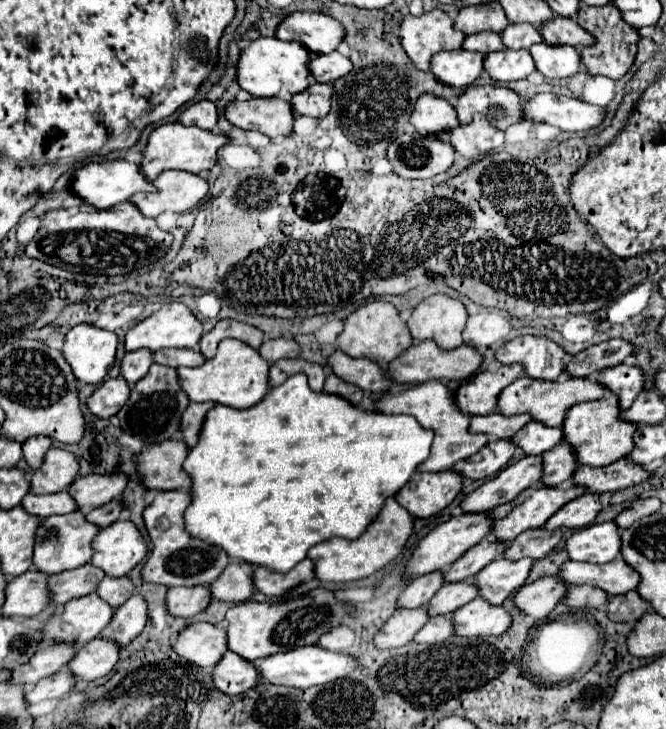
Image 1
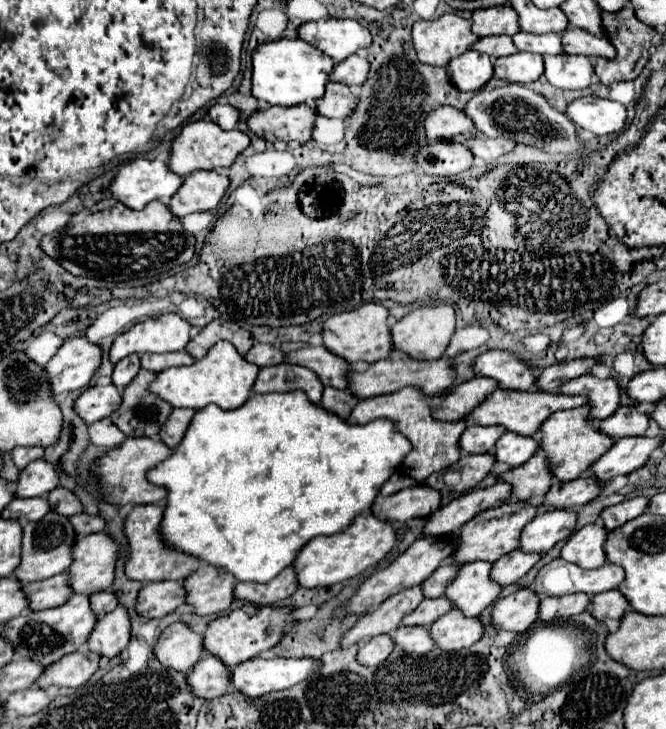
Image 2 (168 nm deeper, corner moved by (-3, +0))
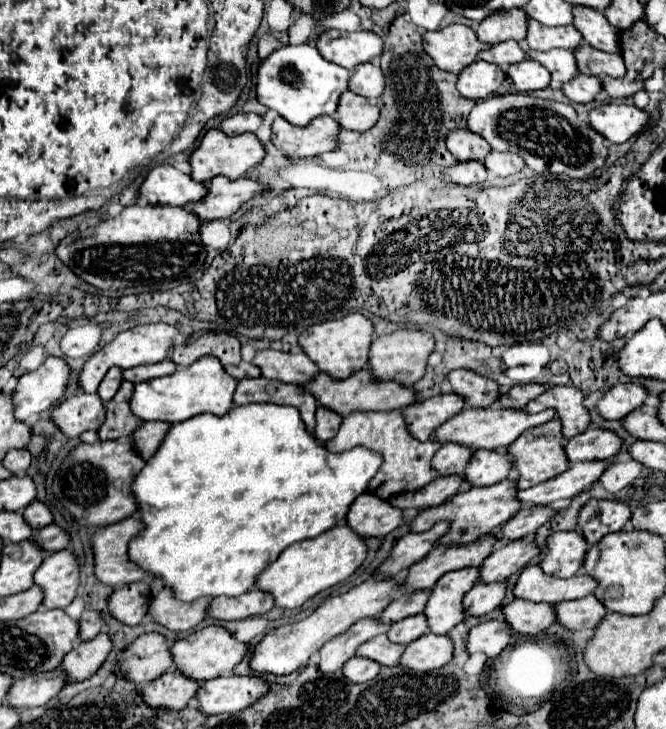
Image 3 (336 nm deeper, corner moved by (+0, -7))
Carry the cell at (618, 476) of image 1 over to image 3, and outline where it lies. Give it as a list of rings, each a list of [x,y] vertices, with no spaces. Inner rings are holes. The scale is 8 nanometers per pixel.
[[[521,506],[511,520],[505,522],[505,526],[495,534],[497,540],[521,540],[527,536],[533,536],[539,526],[551,520],[555,510],[543,508],[543,506]]]

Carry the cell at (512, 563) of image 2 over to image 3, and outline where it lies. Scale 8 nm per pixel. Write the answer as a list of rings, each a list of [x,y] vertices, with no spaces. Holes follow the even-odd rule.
[[[505,582],[499,584],[475,584],[463,598],[465,620],[481,618],[495,610],[505,596]]]

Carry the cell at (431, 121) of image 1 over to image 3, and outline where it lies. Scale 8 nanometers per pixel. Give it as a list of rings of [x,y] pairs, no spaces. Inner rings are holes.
[[[451,130],[447,136],[447,148],[461,162],[485,160],[485,156],[491,152],[491,146],[469,130]]]

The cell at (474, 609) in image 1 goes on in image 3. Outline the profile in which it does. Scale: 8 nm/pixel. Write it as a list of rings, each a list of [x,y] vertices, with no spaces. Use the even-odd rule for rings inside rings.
[[[431,632],[407,644],[397,666],[413,672],[431,672],[445,666],[453,656],[453,642],[447,636],[433,636]]]

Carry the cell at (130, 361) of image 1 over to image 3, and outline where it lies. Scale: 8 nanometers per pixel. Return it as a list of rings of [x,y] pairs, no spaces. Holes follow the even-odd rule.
[[[111,368],[111,370],[105,374],[105,378],[103,378],[103,382],[99,384],[99,390],[97,390],[97,394],[99,394],[99,398],[101,398],[103,402],[109,402],[109,400],[115,396],[119,384],[123,382],[121,372],[123,372],[121,368]]]

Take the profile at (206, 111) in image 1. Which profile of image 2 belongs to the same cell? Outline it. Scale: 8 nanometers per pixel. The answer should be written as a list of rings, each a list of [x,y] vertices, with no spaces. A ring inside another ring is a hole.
[[[216,103],[208,109],[208,117],[222,129],[234,129],[238,121],[238,109],[228,103]]]

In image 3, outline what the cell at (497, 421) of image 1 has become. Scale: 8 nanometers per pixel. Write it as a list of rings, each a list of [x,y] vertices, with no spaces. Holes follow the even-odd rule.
[[[443,444],[443,446],[435,452],[435,456],[433,456],[433,460],[431,460],[431,468],[433,468],[439,476],[461,476],[469,456],[471,456],[471,450],[465,448],[465,446]]]

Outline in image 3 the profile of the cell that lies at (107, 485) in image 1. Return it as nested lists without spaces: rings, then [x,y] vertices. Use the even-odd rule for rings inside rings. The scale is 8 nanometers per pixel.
[[[33,500],[25,510],[23,510],[23,518],[25,522],[31,526],[31,528],[43,528],[43,526],[49,526],[53,522],[53,516],[49,512],[49,508],[39,502],[39,500]]]

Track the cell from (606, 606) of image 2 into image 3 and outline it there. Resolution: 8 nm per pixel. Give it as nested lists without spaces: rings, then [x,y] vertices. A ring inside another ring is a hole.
[[[593,594],[569,602],[553,604],[553,610],[555,610],[555,620],[569,630],[595,628],[599,620],[605,616],[605,606]]]

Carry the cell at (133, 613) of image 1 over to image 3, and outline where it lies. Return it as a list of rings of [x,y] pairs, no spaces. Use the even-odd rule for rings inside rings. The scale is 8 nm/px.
[[[101,632],[95,640],[79,644],[71,652],[67,652],[59,668],[63,670],[69,682],[71,680],[81,682],[99,670],[99,666],[105,662],[109,652],[111,652],[111,640],[105,632]]]

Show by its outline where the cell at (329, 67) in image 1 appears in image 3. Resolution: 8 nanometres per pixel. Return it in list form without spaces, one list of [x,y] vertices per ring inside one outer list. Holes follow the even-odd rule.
[[[361,64],[357,66],[357,70],[353,72],[351,80],[349,80],[349,90],[369,98],[369,100],[377,100],[383,90],[385,90],[385,78],[379,66],[373,64]]]

